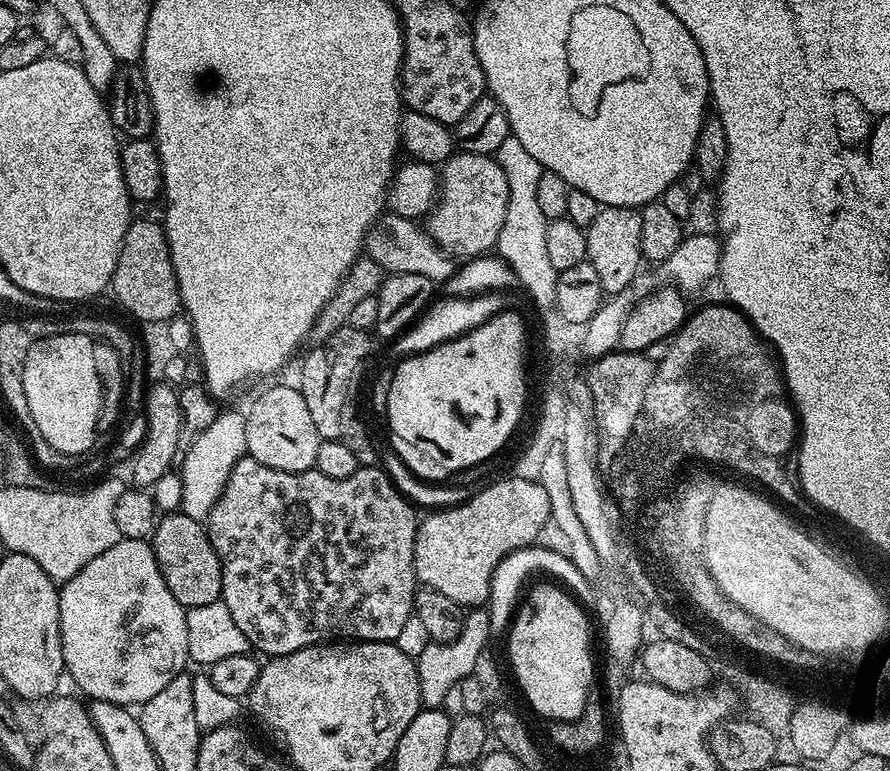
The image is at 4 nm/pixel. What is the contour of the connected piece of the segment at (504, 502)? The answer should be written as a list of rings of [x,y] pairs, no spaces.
[[[527,479],[500,480],[481,492],[473,491],[463,504],[429,511],[429,516],[425,520],[423,517],[416,529],[414,566],[417,581],[423,587],[438,590],[438,594],[446,594],[446,598],[454,598],[454,602],[461,606],[487,605],[490,582],[498,562],[514,550],[535,545],[545,531],[544,523],[548,524],[552,515],[553,505],[542,484],[535,479]]]

